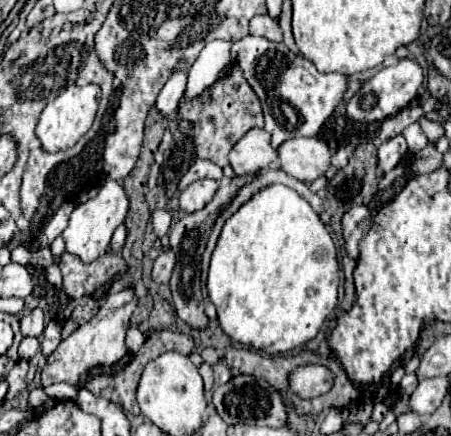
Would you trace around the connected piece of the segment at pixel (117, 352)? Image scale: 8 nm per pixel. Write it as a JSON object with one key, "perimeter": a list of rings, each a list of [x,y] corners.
{"perimeter":[[[125,289],[119,293],[109,295],[105,305],[97,311],[97,315],[81,325],[73,335],[63,339],[59,347],[47,357],[47,365],[43,369],[43,377],[51,377],[51,383],[69,383],[77,385],[79,377],[97,365],[113,365],[119,363],[127,355],[125,347],[125,333],[129,325],[129,317],[137,305],[137,297],[133,289]]]}

